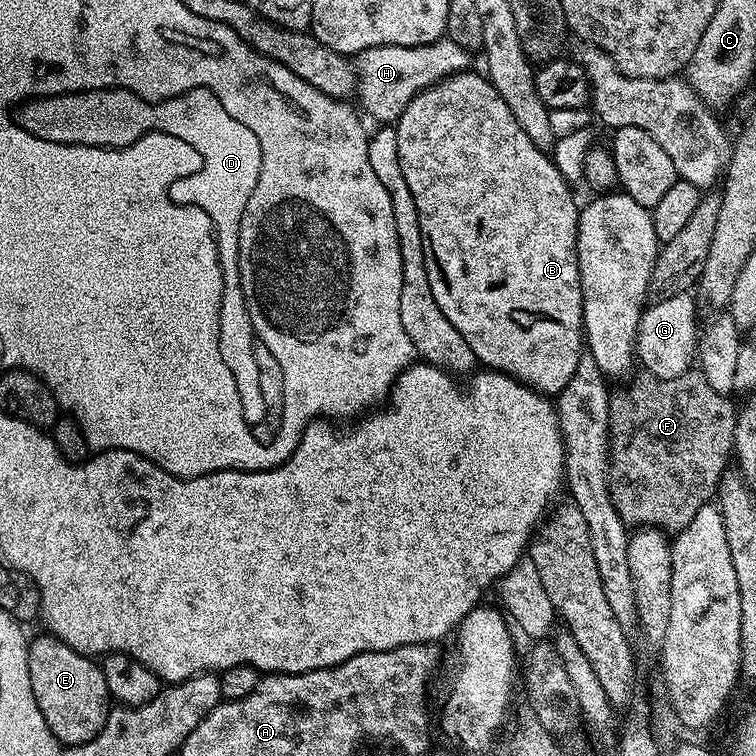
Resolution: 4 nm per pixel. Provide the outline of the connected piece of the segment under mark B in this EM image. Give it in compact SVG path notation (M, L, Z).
M465 70L431 84L426 90L419 92L406 106L406 110L395 121L398 134L398 162L402 166L402 175L406 178L406 186L410 186L410 194L414 194L414 206L418 206L418 226L422 230L422 246L426 254L426 274L430 274L430 290L434 290L434 302L454 322L454 330L466 338L470 350L474 350L477 361L485 369L505 372L529 388L549 397L559 396L562 390L574 378L574 370L578 370L578 362L586 348L584 339L584 299L580 285L578 270L578 222L580 208L572 197L569 181L558 170L555 159L549 153L538 150L534 142L530 142L526 130L518 126L518 118L510 114L510 106L502 102L498 90L492 85L487 75L480 76L473 70Z

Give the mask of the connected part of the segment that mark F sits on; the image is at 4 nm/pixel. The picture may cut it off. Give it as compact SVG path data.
M689 370L683 372L678 378L666 378L660 380L657 376L647 374L633 375L632 385L624 388L620 393L613 395L610 400L610 415L608 417L608 462L610 465L610 487L612 489L612 501L618 510L625 526L632 530L642 528L658 528L665 534L675 534L681 532L686 526L690 526L690 521L702 506L709 503L717 495L720 486L720 477L724 475L728 465L728 456L733 455L736 442L736 417L738 415L737 405L732 405L728 401L729 397L725 393L714 390L710 382L700 375L699 371Z

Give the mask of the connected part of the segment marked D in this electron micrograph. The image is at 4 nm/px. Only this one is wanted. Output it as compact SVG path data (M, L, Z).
M108 88L104 94L104 106L114 106L114 120L120 118L120 148L125 148L133 140L148 132L174 134L174 138L184 138L198 154L202 154L202 170L174 182L168 187L168 197L175 204L198 206L206 210L216 235L218 258L222 266L222 310L218 314L218 350L230 378L234 378L234 390L242 405L242 418L248 424L263 422L266 418L267 395L261 393L255 349L257 338L252 331L250 310L246 310L246 294L240 284L238 270L238 230L242 226L242 214L246 214L246 202L258 186L258 174L262 170L262 146L250 126L242 126L238 118L230 118L222 102L210 90L195 88L169 100L153 102L135 96L124 88Z

